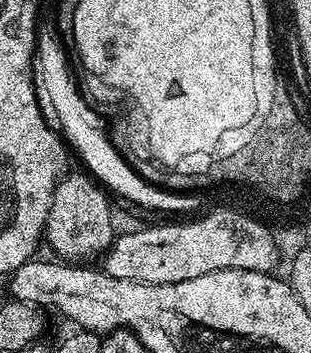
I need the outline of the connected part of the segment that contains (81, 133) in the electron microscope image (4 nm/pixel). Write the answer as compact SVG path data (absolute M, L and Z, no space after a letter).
M39 23L38 26L36 68L40 73L41 87L42 84L46 87L46 96L50 99L55 114L58 115L59 125L57 124L57 127L65 143L72 149L73 155L75 152L86 163L85 171L93 179L109 189L115 197L116 195L123 196L124 199L131 200L132 203L139 204L142 208L155 208L158 212L193 213L190 211L196 207L195 201L189 200L187 196L158 192L142 184L142 180L134 180L134 176L130 176L130 168L126 168L126 164L122 164L122 160L118 160L118 156L110 152L110 144L106 144L106 140L98 135L98 131L91 124L86 124L86 120L89 120L88 113L82 107L82 101L78 100L78 96L74 96L74 88L70 88L70 80L66 80L66 64L62 64L62 52L58 52L58 40L54 40L54 28L50 28L50 24Z

